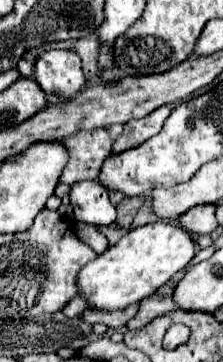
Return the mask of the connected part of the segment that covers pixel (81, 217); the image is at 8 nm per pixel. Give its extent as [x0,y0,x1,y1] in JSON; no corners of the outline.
[70,180,116,228]

